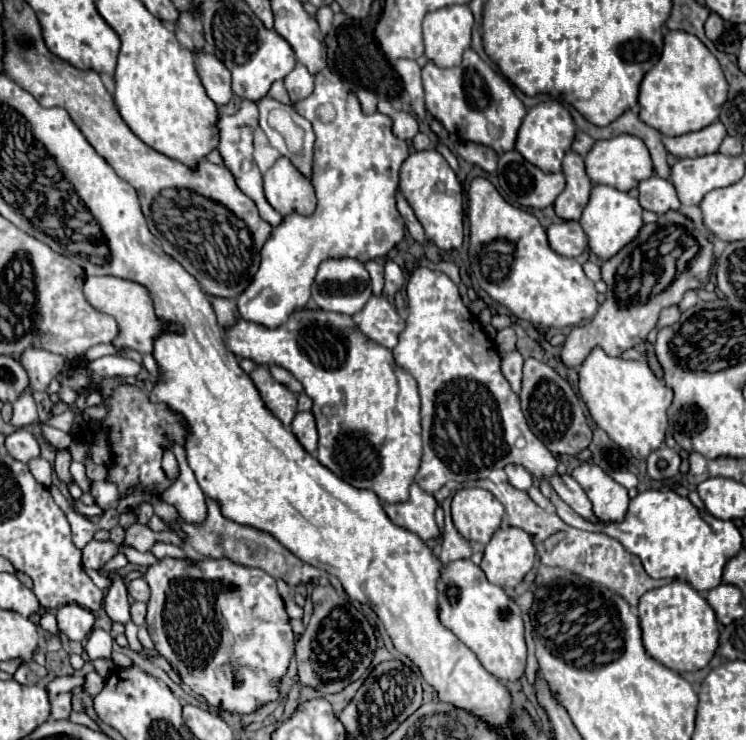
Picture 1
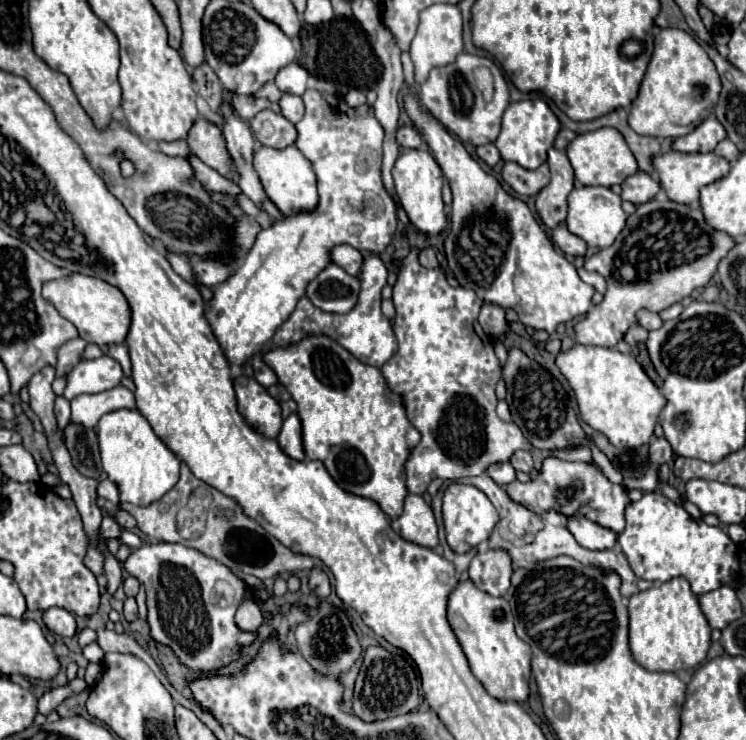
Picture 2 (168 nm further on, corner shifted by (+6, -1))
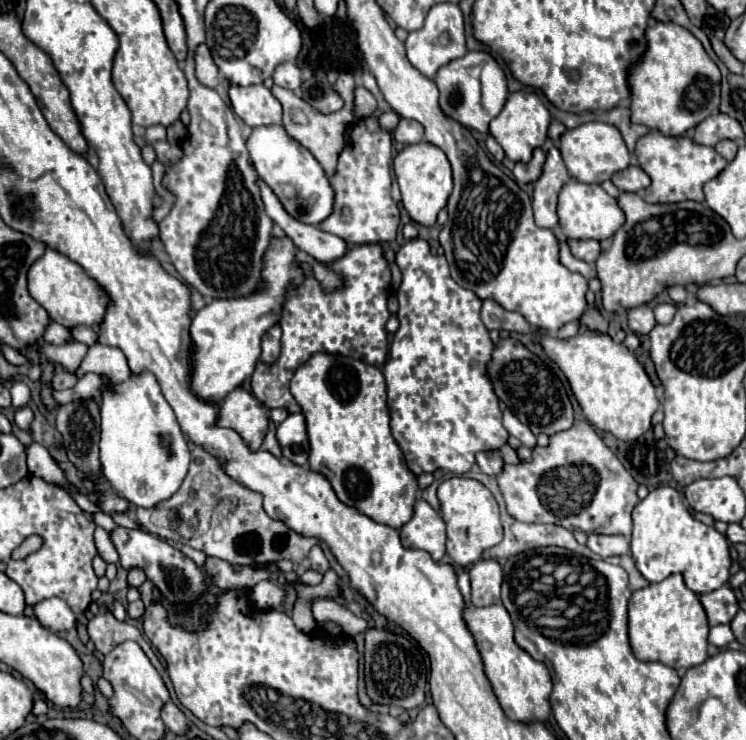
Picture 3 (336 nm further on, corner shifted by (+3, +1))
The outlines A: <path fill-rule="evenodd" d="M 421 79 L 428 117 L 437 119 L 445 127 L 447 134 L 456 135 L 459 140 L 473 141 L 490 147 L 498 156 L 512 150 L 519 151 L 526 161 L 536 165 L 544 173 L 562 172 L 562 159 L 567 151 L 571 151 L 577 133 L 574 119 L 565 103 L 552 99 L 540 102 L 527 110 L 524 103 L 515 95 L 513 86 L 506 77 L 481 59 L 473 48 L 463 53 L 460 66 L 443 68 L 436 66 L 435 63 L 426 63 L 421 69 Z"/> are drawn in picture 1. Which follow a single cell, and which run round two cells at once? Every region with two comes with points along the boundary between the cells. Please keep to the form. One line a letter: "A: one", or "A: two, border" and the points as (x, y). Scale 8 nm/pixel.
A: two, border (527, 110), (514, 138), (515, 149)

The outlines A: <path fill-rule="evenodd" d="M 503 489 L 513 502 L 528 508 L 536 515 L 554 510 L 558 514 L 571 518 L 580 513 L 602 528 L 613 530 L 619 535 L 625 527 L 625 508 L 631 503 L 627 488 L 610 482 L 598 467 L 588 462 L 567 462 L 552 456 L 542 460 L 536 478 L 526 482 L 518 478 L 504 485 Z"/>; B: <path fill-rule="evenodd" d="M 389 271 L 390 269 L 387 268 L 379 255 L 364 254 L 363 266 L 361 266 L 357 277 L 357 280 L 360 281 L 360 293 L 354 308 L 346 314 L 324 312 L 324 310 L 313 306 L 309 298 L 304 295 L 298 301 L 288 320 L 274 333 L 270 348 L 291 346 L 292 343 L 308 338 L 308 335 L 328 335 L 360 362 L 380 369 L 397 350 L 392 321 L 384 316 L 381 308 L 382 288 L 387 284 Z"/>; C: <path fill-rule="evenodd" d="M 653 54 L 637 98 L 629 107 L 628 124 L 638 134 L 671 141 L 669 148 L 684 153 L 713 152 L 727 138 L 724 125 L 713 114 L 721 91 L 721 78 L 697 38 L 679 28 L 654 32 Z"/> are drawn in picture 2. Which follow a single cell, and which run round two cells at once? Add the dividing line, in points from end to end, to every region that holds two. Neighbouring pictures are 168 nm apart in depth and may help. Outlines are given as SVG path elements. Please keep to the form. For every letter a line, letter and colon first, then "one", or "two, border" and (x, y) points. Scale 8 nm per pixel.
A: one
B: one
C: two, border (712, 114), (709, 114), (687, 134), (674, 138), (671, 141)

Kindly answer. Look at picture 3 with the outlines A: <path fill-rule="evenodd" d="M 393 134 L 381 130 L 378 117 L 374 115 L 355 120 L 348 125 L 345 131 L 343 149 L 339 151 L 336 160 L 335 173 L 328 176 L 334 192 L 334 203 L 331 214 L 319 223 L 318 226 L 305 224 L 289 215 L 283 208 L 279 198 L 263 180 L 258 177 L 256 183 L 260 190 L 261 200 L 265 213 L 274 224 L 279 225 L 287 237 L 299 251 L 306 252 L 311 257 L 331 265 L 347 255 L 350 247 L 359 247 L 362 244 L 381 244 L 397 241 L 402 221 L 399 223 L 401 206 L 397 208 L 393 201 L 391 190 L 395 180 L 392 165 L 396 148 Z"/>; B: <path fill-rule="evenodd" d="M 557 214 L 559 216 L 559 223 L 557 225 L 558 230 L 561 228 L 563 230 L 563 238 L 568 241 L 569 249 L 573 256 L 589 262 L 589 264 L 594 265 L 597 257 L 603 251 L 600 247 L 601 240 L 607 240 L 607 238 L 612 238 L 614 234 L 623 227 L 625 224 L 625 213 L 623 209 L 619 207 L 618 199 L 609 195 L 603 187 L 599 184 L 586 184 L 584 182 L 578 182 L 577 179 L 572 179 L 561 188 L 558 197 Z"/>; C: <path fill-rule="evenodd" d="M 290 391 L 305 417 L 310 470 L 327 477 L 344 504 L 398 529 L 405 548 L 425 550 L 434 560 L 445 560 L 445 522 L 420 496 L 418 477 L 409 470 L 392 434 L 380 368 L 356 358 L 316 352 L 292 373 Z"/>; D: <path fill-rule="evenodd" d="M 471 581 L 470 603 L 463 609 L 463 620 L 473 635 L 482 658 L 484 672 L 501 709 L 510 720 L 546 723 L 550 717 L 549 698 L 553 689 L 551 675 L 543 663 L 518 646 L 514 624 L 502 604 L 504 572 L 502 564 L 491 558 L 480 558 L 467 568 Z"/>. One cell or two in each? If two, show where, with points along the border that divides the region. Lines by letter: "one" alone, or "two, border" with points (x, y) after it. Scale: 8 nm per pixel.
A: two, border (317, 226), (338, 235), (349, 247)
B: two, border (567, 240), (569, 238), (591, 238), (598, 241)
C: two, border (419, 496), (413, 503), (410, 517), (398, 529)
D: two, border (470, 603), (475, 605), (501, 603)

